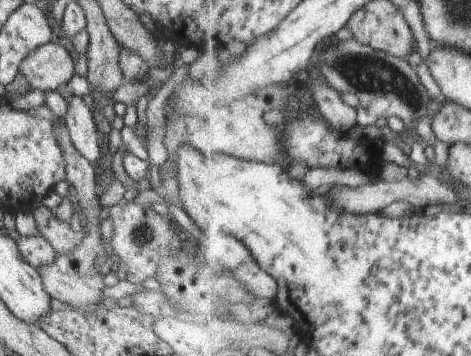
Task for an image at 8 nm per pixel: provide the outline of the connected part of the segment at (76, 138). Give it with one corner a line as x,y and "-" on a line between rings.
81,97
66,99
67,110
63,118
73,148
91,164
99,158
99,141
91,118
91,113
81,101

